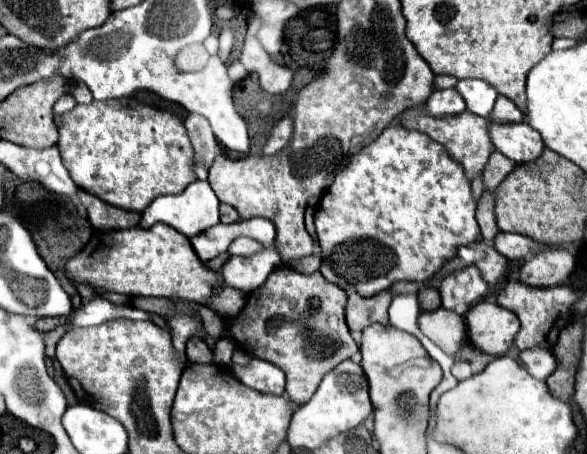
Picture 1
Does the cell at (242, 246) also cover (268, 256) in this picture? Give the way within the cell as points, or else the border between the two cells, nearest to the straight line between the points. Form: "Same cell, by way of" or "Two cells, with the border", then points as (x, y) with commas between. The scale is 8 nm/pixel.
Two cells, with the border (231, 256), (248, 257), (254, 255), (255, 253), (258, 253), (261, 250), (261, 244)

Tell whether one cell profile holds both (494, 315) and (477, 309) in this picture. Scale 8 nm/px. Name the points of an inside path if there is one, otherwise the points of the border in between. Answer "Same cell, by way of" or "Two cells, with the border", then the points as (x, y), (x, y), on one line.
Same cell, by way of (485, 308)

